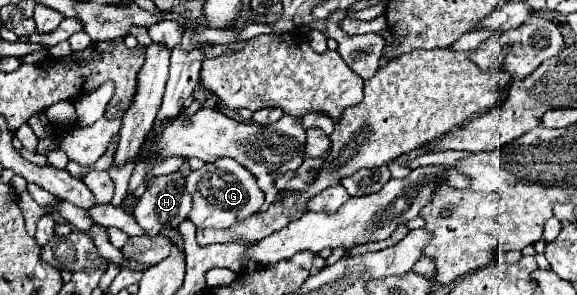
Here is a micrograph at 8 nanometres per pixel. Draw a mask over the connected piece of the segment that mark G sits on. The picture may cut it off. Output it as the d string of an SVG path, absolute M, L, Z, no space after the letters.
M220 157L214 163L206 163L202 169L192 171L186 179L186 189L192 195L192 211L188 217L198 229L228 229L230 225L256 213L264 203L264 193L256 185L256 177L228 157Z

